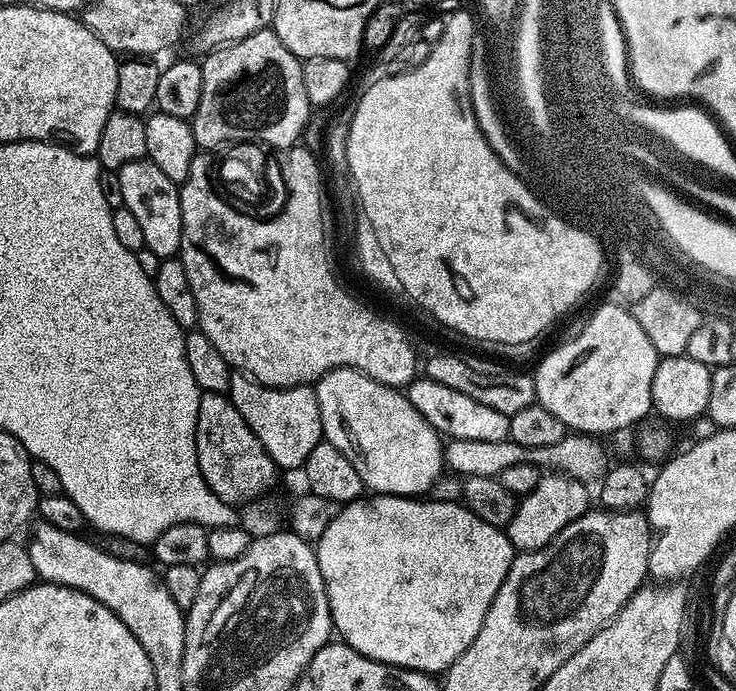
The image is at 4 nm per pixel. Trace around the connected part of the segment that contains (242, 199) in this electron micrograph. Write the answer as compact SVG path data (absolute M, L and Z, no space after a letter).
M240 142L227 150L207 151L206 158L206 179L210 181L210 191L231 212L252 221L252 224L264 224L270 210L282 214L282 210L278 210L280 204L291 199L291 189L284 188L280 182L284 180L282 162L278 162L275 154L263 156L260 152L263 151L253 150L247 143Z

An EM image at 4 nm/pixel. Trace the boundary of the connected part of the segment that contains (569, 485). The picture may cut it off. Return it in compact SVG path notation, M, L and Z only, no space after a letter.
M544 474L526 495L519 497L514 518L506 529L513 549L517 553L533 552L546 546L558 533L566 530L570 522L589 511L589 489L580 480L563 474Z

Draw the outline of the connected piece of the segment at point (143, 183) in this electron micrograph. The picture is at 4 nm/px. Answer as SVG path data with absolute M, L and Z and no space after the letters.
M150 159L135 160L127 163L116 173L122 185L122 202L124 207L134 214L134 218L142 226L144 246L154 250L162 258L172 258L180 251L182 242L182 206L180 205L180 189Z

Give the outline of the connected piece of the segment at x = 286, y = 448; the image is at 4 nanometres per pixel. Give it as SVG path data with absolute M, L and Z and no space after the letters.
M233 371L226 395L238 414L242 414L246 426L254 430L254 438L262 442L266 454L270 454L277 469L303 469L310 450L314 450L314 446L324 440L322 414L318 410L318 398L311 387L267 388L251 376Z

